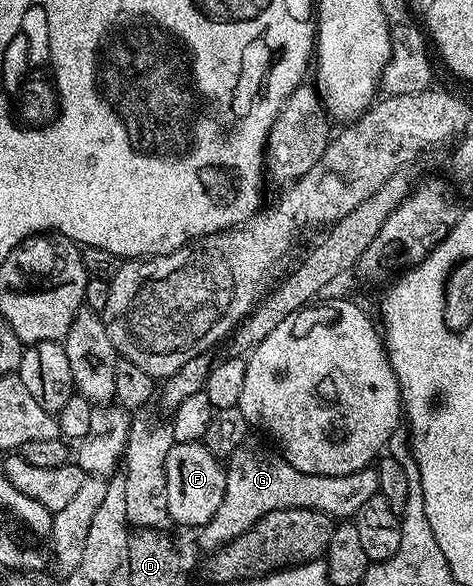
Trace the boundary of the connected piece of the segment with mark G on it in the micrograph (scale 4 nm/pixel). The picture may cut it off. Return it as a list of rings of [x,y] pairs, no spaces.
[[[252,444],[237,448],[225,461],[224,502],[220,502],[220,510],[216,510],[216,514],[212,514],[205,526],[196,532],[198,544],[205,550],[220,548],[232,538],[244,534],[272,510],[311,508],[335,518],[352,518],[360,506],[368,502],[368,498],[379,495],[377,474],[373,467],[343,476],[304,474],[277,451],[269,452],[258,444]]]

